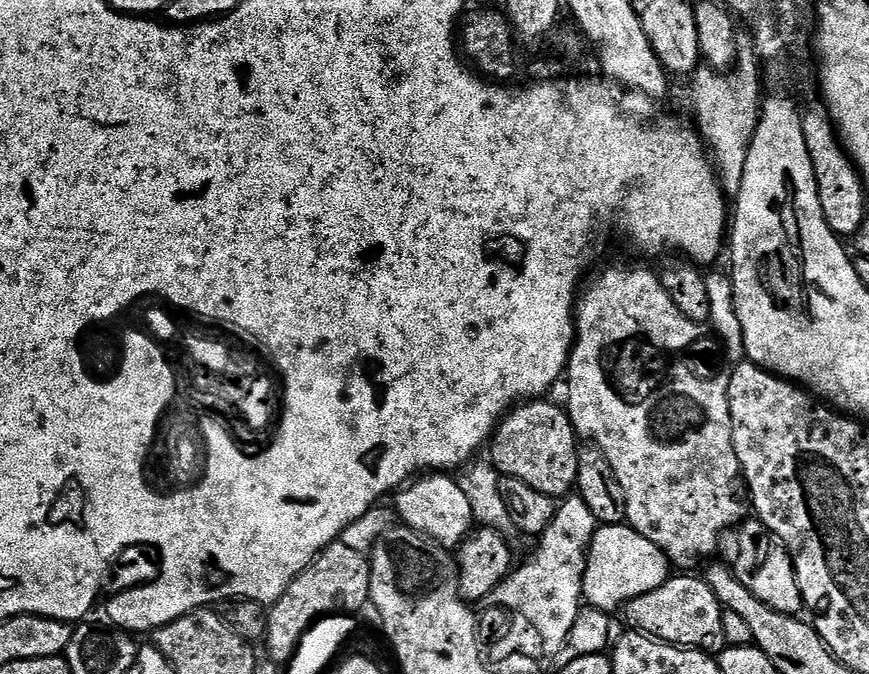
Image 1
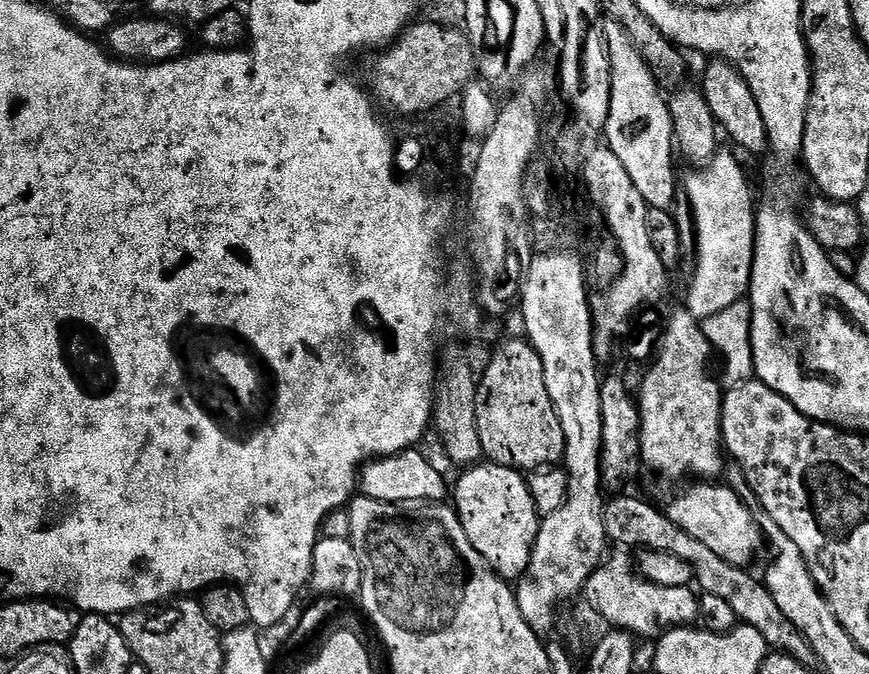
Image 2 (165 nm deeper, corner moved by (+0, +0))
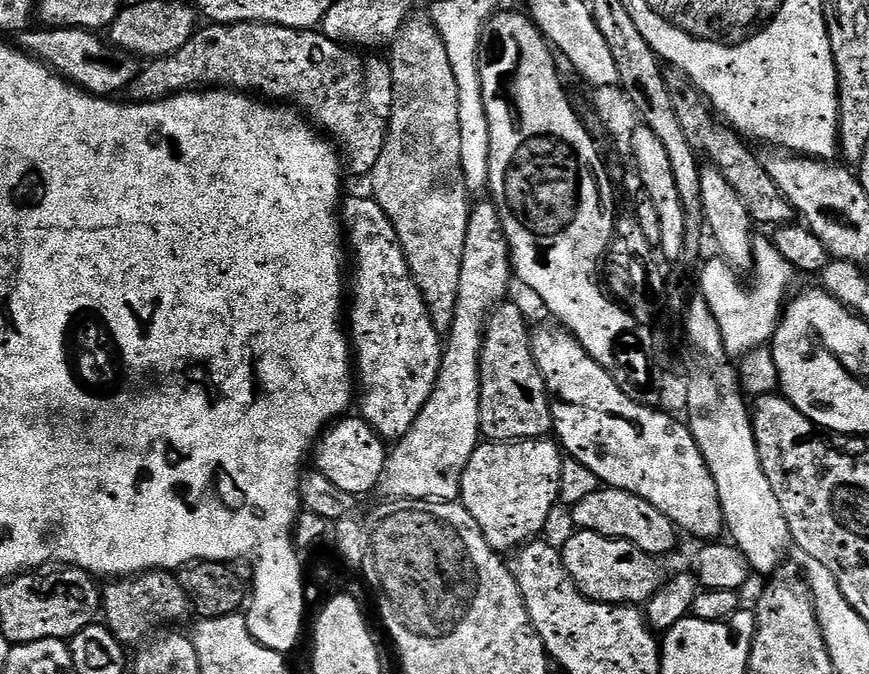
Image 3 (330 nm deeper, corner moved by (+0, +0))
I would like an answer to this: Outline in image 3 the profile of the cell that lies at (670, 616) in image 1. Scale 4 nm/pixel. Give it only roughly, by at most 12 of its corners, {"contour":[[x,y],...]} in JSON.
{"contour":[[573,531],[562,544],[577,590],[644,606],[665,583],[625,540]]}

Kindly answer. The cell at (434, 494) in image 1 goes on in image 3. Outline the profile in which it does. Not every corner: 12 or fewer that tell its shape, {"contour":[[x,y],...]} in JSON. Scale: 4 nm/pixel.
{"contour":[[335,421],[315,467],[347,496],[377,491],[389,449],[367,422]]}

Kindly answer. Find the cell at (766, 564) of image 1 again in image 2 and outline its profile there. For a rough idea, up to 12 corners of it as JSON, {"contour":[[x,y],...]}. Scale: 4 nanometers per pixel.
{"contour":[[692,482],[666,505],[686,534],[739,568],[766,536],[745,497]]}

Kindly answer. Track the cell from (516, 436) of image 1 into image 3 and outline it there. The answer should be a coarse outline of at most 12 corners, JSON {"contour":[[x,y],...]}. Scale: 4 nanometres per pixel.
{"contour":[[498,304],[480,351],[480,434],[542,440],[552,401],[528,320]]}

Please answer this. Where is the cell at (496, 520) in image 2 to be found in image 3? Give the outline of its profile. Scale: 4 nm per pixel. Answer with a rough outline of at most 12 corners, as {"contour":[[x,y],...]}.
{"contour":[[555,439],[477,444],[459,503],[494,552],[557,507]]}

